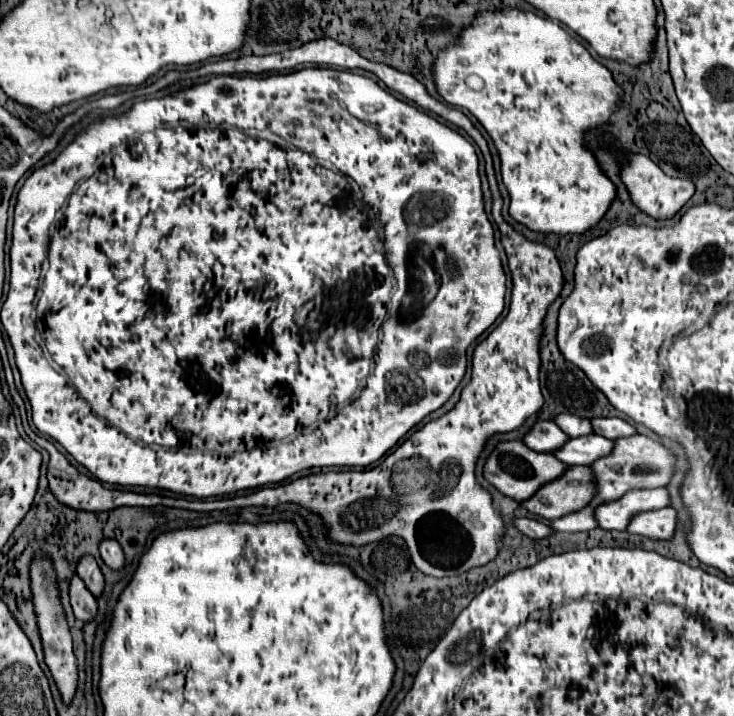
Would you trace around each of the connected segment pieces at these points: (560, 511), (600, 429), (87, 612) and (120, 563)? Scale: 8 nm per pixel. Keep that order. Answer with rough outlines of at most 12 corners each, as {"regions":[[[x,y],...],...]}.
{"regions":[[[569,467],[523,501],[545,519],[581,511],[597,495],[591,467]],[[619,417],[593,419],[595,433],[607,439],[631,437],[637,429]],[[75,575],[69,597],[75,617],[89,623],[97,617],[97,599]],[[105,539],[99,549],[107,567],[125,567],[125,555],[117,541]]]}

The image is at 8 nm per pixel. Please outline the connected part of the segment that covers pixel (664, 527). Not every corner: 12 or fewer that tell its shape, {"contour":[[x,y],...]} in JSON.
{"contour":[[673,507],[639,513],[627,527],[649,539],[673,539]]}

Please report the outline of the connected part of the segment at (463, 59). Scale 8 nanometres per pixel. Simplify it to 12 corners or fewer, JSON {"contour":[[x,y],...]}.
{"contour":[[483,13],[441,97],[493,137],[509,213],[583,233],[619,85],[559,23]]}

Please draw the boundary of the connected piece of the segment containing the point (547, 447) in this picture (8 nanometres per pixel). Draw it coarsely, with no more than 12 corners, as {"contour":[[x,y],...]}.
{"contour":[[553,421],[537,423],[523,443],[537,453],[559,451],[571,437]]}

